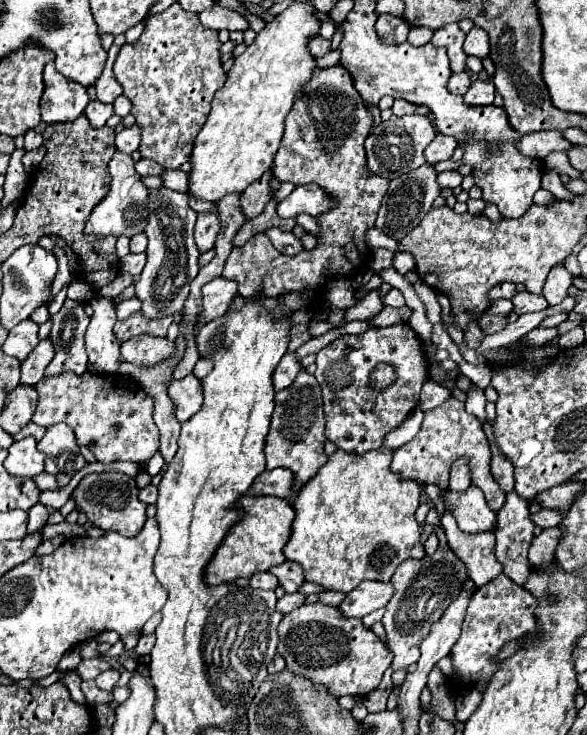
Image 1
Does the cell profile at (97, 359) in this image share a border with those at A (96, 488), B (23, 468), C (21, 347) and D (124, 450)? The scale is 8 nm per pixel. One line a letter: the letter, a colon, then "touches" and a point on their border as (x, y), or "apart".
A: apart
B: apart
C: apart
D: touches (101, 374)

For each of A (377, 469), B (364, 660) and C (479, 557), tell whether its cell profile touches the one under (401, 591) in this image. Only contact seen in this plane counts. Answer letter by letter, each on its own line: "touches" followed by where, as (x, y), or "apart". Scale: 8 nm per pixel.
A: touches (405, 560)
B: touches (390, 652)
C: touches (454, 552)

